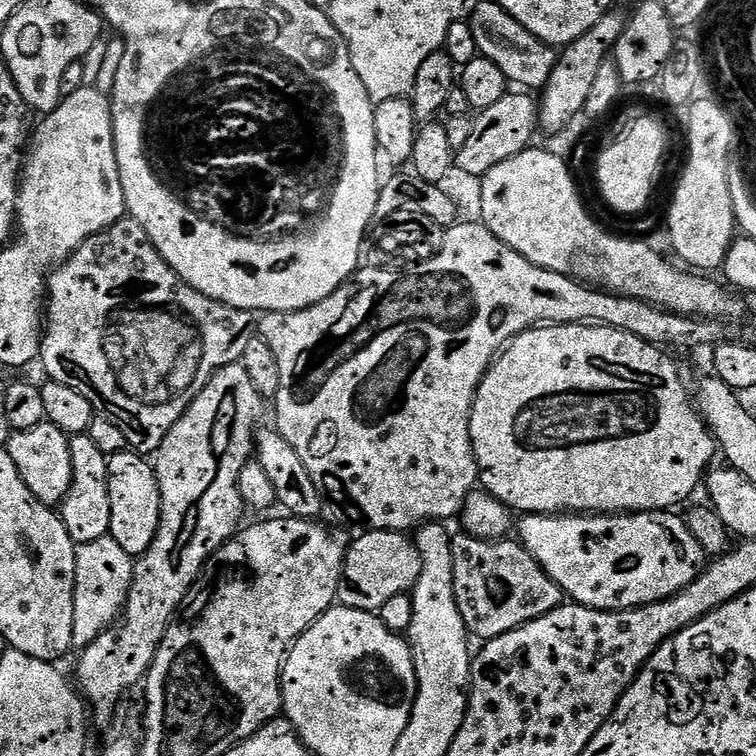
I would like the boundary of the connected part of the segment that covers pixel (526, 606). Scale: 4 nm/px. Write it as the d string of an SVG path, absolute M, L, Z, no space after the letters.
M459 535L452 536L456 601L473 637L481 636L481 641L487 642L534 618L542 618L542 614L550 614L550 610L565 603L558 582L544 572L519 539L482 540L478 536Z

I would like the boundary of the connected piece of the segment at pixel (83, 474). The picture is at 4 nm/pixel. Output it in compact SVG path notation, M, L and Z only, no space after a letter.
M76 434L71 437L72 485L58 508L59 517L64 521L70 538L77 546L89 544L110 533L108 456L90 437L88 434Z

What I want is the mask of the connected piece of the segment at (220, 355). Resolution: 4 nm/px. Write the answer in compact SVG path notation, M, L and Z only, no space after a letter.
M125 218L123 220L119 220L117 224L111 224L108 228L103 228L101 232L98 234L94 234L90 237L86 242L82 242L82 246L78 249L70 259L64 261L63 264L60 265L59 268L55 269L47 277L46 280L46 327L42 332L42 343L40 345L40 355L39 359L41 361L44 360L44 368L48 371L46 374L48 380L57 380L58 382L62 382L66 386L70 386L74 390L78 390L83 394L83 396L91 398L97 405L100 404L105 408L106 411L109 412L110 415L113 416L114 419L117 420L118 423L121 424L122 427L128 431L128 440L133 449L141 454L154 454L160 447L162 446L162 442L166 438L166 434L170 434L170 430L174 427L177 422L180 421L186 414L186 410L189 406L194 402L194 398L198 398L198 394L202 394L202 390L208 384L208 380L212 376L212 373L216 372L220 368L225 368L227 364L234 364L240 361L243 361L244 355L246 354L246 346L250 346L250 342L254 339L257 339L258 336L258 316L255 312L247 312L246 310L242 310L241 308L235 308L234 306L226 306L221 302L221 300L212 300L209 296L204 296L203 293L198 290L194 290L191 288L186 281L179 276L176 271L170 267L170 265L165 262L162 258L162 254L155 245L152 243L152 238L150 234L146 232L143 226L139 224L134 219Z

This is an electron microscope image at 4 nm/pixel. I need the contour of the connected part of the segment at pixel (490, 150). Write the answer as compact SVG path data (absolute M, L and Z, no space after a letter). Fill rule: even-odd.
M510 90L494 106L483 109L475 117L470 139L455 153L455 167L483 178L498 162L506 162L506 158L514 158L525 152L533 143L536 127L541 127L540 106L537 97L524 90Z

